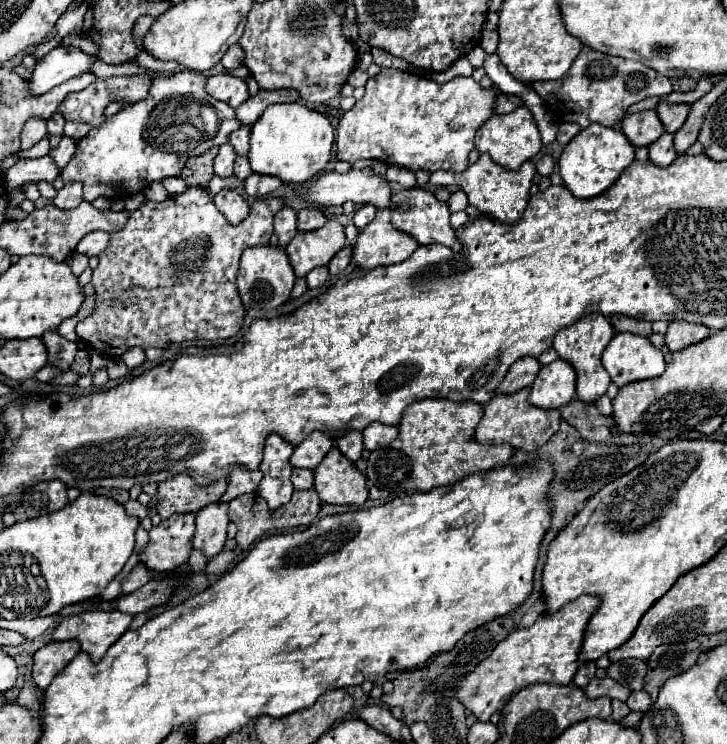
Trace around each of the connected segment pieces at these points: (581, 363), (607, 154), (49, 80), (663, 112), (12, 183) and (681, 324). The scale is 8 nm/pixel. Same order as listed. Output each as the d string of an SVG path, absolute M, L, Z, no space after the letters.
M596 312L596 314L588 314L588 316L580 318L572 326L562 328L552 340L552 348L558 352L558 356L562 360L572 364L572 368L576 372L576 398L582 402L596 402L600 396L606 394L610 376L608 376L606 368L602 366L602 352L608 346L608 342L612 340L612 336L614 336L612 324L608 324L606 316Z
M590 124L564 146L562 156L558 160L558 168L564 186L568 186L568 190L576 198L594 198L604 190L608 190L618 180L622 170L628 168L632 162L634 162L634 146L620 130L604 128L602 124Z
M56 46L36 62L32 76L28 80L28 92L32 96L40 96L74 76L88 72L94 60L96 56L84 54L76 48Z
M660 102L656 106L656 112L664 124L666 132L676 132L682 128L682 124L686 122L690 106L688 104L668 104L668 102Z
M42 156L34 160L18 160L12 168L4 172L4 184L6 190L16 190L30 182L40 182L40 180L54 182L58 174L60 172L50 156Z
M672 320L668 324L664 338L666 338L666 346L672 352L676 352L676 350L682 350L690 344L704 340L708 334L710 334L710 330L704 324L690 324L686 320Z

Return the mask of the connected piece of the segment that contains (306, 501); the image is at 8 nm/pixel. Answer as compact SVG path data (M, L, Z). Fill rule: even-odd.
M308 488L308 490L294 490L292 500L290 500L288 504L276 508L276 510L270 510L258 492L238 496L238 498L234 498L234 500L228 504L230 520L232 520L232 522L236 524L236 528L238 528L236 544L238 544L242 550L250 548L250 546L256 544L264 534L268 534L268 532L272 532L272 530L292 530L292 528L300 528L300 526L310 526L312 522L316 522L318 510L320 510L320 498L318 498L318 494L316 494L314 488Z

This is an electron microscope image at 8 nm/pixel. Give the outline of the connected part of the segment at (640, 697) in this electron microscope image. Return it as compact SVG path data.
M640 690L640 692L632 692L626 704L628 704L628 708L630 708L630 710L640 710L640 712L646 712L646 710L650 708L652 700L650 700L650 696L648 696L644 690Z

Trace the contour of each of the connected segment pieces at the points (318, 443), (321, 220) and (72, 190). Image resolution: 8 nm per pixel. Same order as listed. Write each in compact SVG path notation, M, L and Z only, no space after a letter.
M312 432L304 442L300 442L294 448L294 454L290 456L290 464L296 468L310 468L314 470L320 460L328 454L328 450L334 446L334 440L324 432Z
M302 208L298 212L298 230L300 232L310 232L316 228L322 228L326 224L326 216L320 208Z
M72 182L72 184L64 184L64 188L58 192L58 196L52 202L62 210L72 210L82 200L84 200L82 198L82 184L80 182Z

